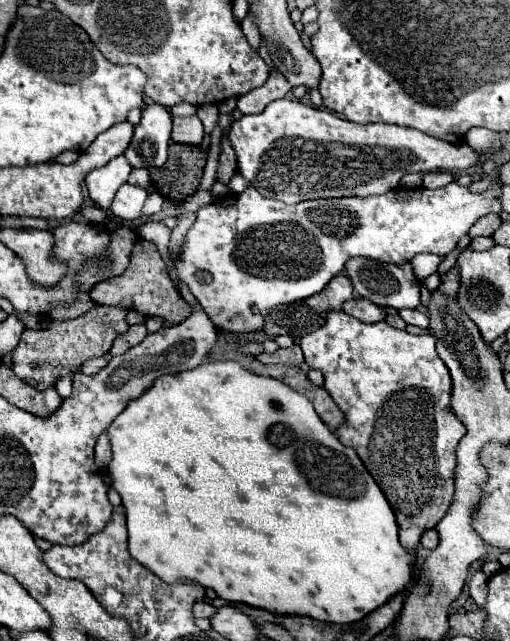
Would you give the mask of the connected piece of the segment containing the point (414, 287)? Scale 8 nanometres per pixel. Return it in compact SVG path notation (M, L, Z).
M351 259L345 267L355 293L363 299L369 299L371 303L379 307L395 307L395 309L415 309L419 307L419 297L421 297L421 283L413 273L413 267L409 263L405 265L391 265L391 263L381 263L373 259Z

